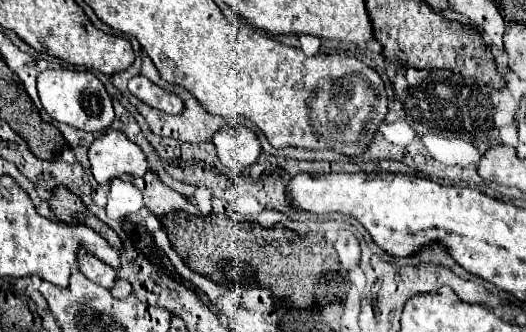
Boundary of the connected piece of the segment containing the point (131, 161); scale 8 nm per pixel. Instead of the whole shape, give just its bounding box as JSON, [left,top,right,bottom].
[88,131,148,185]

